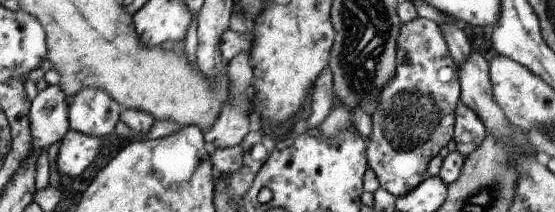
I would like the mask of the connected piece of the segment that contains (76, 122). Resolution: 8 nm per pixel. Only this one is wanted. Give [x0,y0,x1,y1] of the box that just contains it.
[66,87,122,138]

